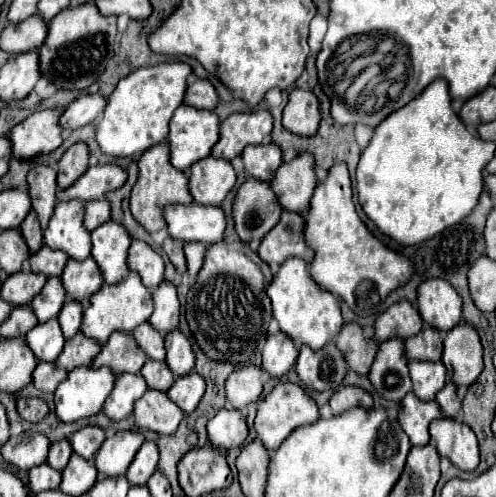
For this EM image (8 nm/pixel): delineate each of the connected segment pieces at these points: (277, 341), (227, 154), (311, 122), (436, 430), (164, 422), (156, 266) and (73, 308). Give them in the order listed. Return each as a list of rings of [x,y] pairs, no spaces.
[[[276,333],[266,339],[262,349],[262,369],[270,373],[270,377],[282,377],[288,369],[294,367],[298,359],[298,349],[290,337],[284,333]]]
[[[266,109],[250,113],[234,113],[220,123],[220,139],[212,157],[232,161],[246,145],[260,145],[270,139],[272,115]]]
[[[292,89],[290,101],[282,113],[282,125],[290,129],[290,133],[298,133],[300,137],[310,137],[318,131],[320,109],[318,99],[310,89]]]
[[[442,417],[432,421],[428,431],[440,457],[450,459],[462,471],[474,471],[478,467],[478,441],[468,425]]]
[[[148,389],[134,403],[134,427],[140,431],[156,431],[160,435],[172,435],[184,413],[168,399],[166,393]]]
[[[132,241],[128,249],[128,271],[138,273],[150,291],[154,291],[164,281],[164,261],[144,241]]]
[[[68,299],[58,315],[58,323],[60,323],[60,329],[66,339],[74,337],[80,329],[80,323],[82,323],[82,305],[78,301]]]

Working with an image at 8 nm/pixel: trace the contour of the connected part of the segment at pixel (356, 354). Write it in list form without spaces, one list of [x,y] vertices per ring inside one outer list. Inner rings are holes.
[[[356,323],[344,325],[338,335],[336,345],[342,351],[348,369],[356,371],[358,375],[368,375],[370,365],[378,351],[378,343],[374,339],[364,337],[360,325],[356,325]]]

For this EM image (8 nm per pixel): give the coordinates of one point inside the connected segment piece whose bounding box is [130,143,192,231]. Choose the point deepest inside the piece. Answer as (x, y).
(158, 184)

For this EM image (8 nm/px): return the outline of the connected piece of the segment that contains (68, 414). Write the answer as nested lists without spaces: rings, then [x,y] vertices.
[[[76,367],[68,371],[66,381],[62,381],[54,393],[58,419],[72,423],[100,413],[112,387],[114,373],[106,367]]]

